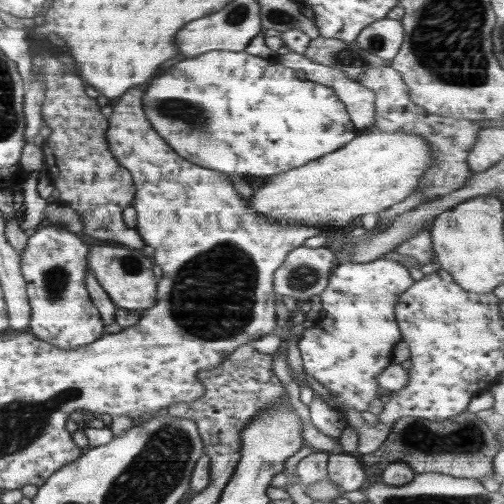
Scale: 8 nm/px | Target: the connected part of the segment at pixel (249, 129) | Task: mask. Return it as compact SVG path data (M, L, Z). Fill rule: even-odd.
M245 50L210 51L196 58L186 58L152 80L142 96L142 109L158 135L181 158L226 174L276 176L342 149L353 140L358 130L334 89L311 80L300 80L294 69L278 60L275 55L262 58Z

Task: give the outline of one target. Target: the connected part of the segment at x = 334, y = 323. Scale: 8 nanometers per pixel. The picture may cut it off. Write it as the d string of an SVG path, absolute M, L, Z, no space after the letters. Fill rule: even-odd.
M378 258L365 264L341 264L328 279L327 287L319 294L322 300L322 309L326 315L320 317L318 326L304 330L299 342L302 366L306 373L310 373L318 383L322 383L330 397L335 400L338 411L347 409L366 411L372 400L379 403L378 382L375 376L388 367L392 360L393 350L402 335L395 317L394 308L400 302L400 294L406 292L415 278L408 268L396 260Z

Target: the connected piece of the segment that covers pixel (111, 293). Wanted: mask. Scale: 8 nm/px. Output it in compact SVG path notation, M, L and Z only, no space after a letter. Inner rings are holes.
M95 245L90 248L87 258L87 269L93 273L112 302L129 311L144 312L156 303L158 279L153 274L154 266L153 256L145 254L143 249L126 246Z

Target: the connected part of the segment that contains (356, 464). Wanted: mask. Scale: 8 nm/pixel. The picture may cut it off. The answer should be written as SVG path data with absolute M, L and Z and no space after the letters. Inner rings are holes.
M346 452L330 454L327 478L344 493L359 490L365 480L365 474L358 455Z

